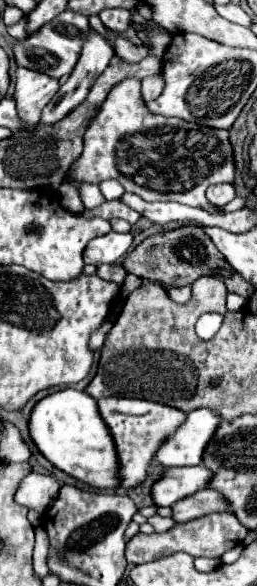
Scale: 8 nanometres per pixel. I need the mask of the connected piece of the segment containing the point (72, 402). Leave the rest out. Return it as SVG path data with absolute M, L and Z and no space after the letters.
M65 388L45 396L31 414L29 432L41 454L69 476L89 484L93 488L117 488L119 480L119 456L111 432L103 422L97 400L87 392Z

